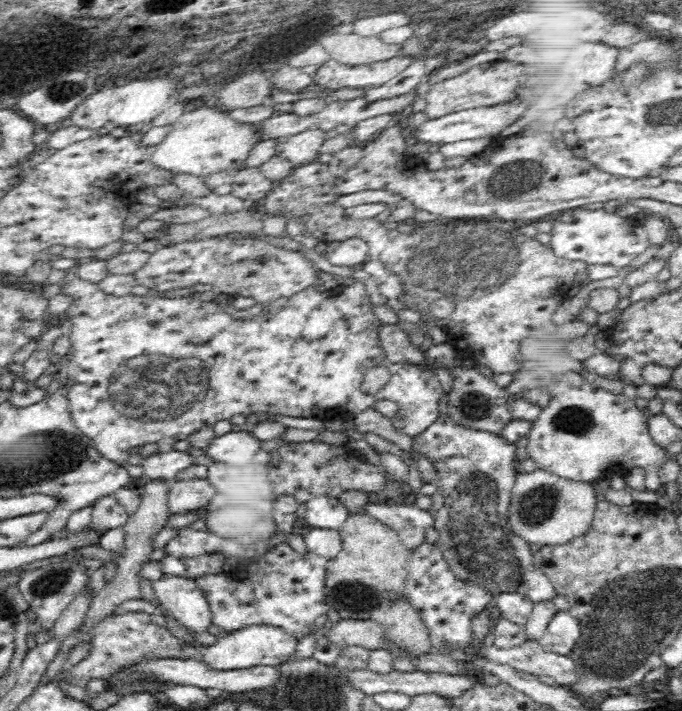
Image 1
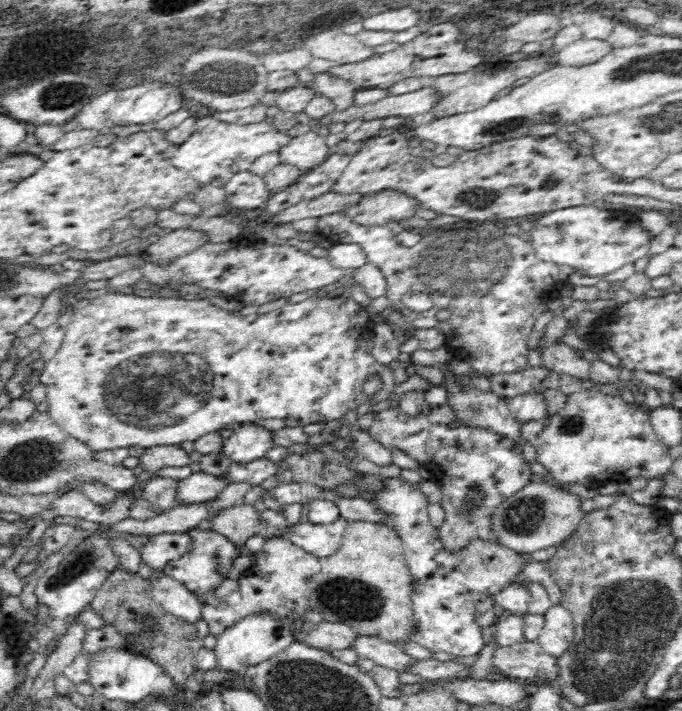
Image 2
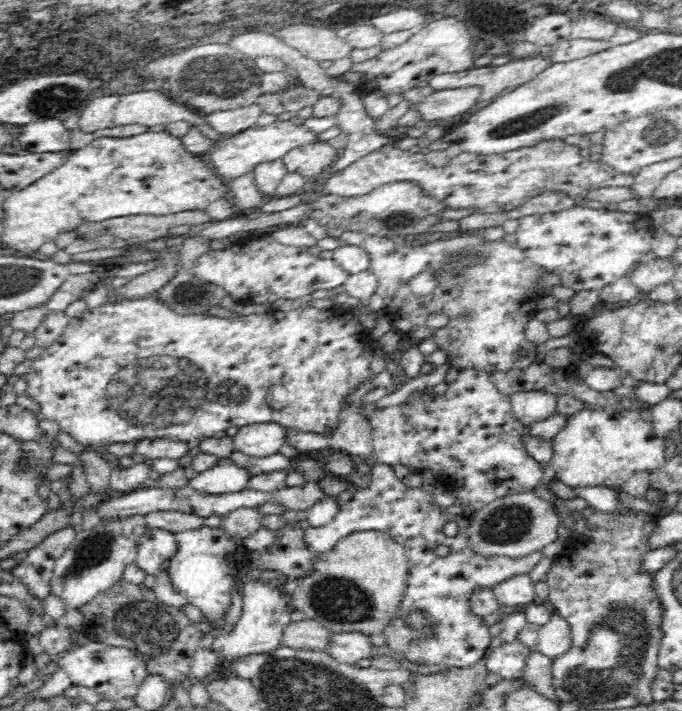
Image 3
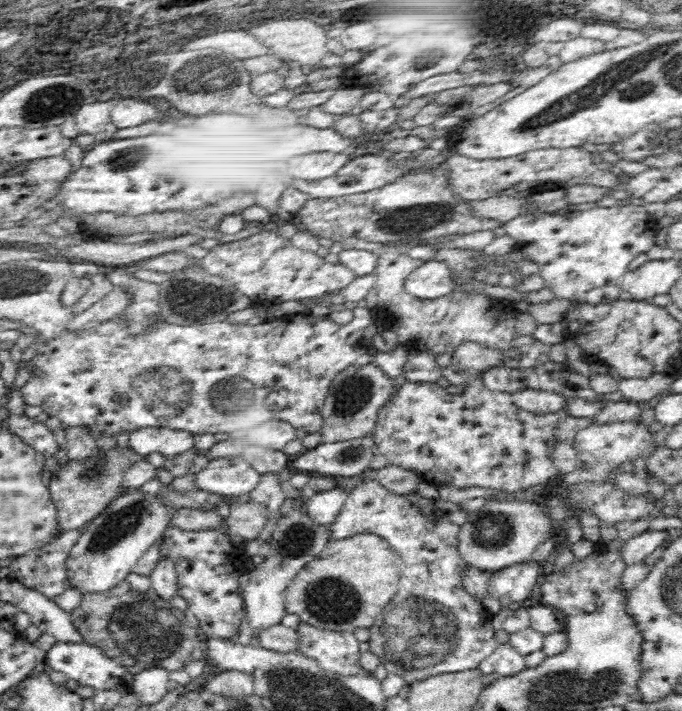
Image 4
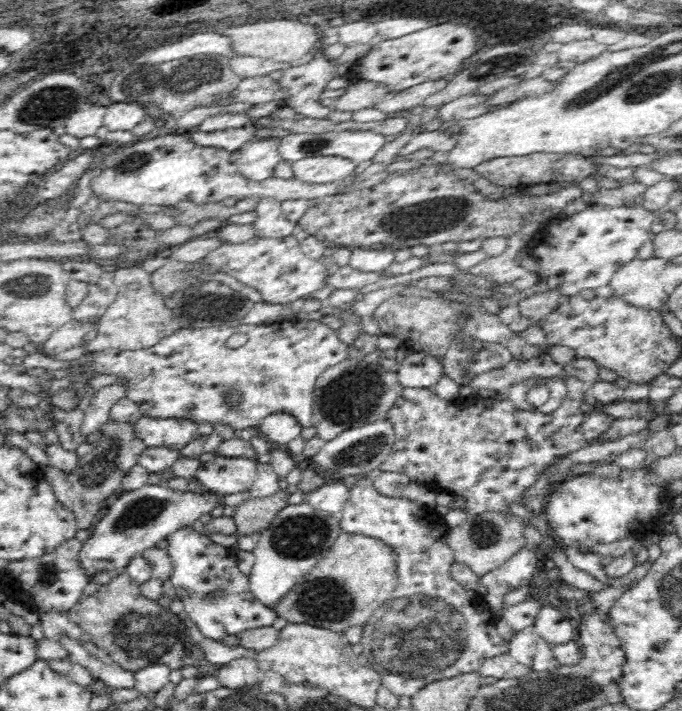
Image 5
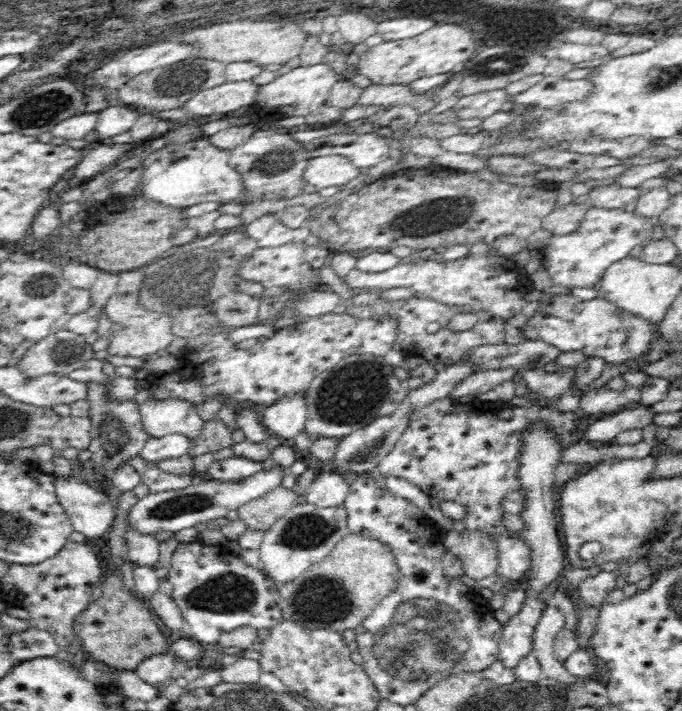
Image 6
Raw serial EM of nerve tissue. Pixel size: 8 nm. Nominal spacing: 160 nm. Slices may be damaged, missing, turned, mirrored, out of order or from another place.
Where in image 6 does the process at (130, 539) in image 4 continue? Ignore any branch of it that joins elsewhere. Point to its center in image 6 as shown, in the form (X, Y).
(200, 503)

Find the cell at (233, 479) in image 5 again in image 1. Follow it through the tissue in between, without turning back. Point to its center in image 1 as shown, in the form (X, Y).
(190, 495)

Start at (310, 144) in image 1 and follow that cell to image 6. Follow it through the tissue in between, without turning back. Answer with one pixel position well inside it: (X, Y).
(327, 171)

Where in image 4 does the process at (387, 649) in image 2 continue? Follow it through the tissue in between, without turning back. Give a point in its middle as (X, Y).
(338, 653)

